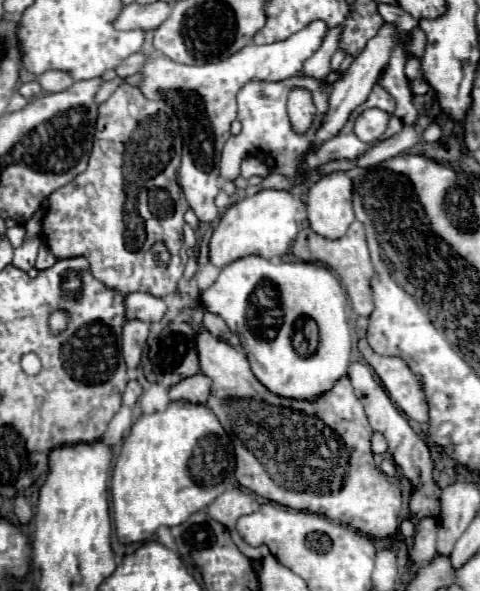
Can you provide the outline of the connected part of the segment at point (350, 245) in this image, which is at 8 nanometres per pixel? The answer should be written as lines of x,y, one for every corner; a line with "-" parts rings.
355,220
351,224
351,228
347,230
345,236
341,236
339,240
327,240
319,234
315,234
311,228
305,228
303,232
299,232
299,236
295,238
293,244
293,254
301,260
307,262
323,262
327,264
331,270
335,270
343,282
343,286
347,288
349,300
353,304
353,310
359,316
369,316
373,310
373,296
371,296
371,278
375,274
371,258
369,258
369,248
367,248
367,240
365,240
365,230
363,224
359,220

